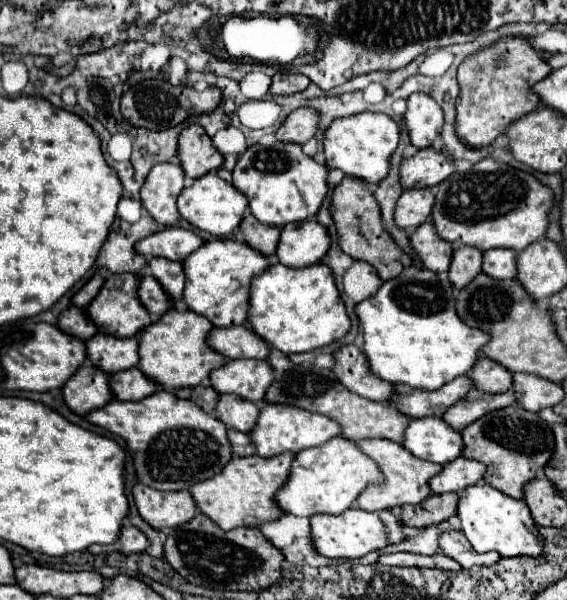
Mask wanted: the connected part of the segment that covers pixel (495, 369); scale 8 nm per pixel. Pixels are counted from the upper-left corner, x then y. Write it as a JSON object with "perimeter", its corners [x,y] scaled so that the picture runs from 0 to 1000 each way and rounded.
{"perimeter":[[[847,595],[825,625],[836,635],[836,645],[857,655],[892,655],[903,645],[903,625],[857,595]]]}

